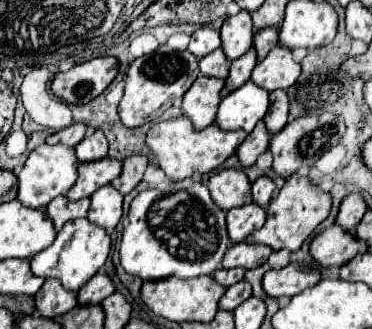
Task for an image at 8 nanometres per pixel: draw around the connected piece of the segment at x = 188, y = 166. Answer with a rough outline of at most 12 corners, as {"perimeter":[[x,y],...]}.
{"perimeter":[[187,117],[147,135],[171,181],[217,169],[247,133]]}

